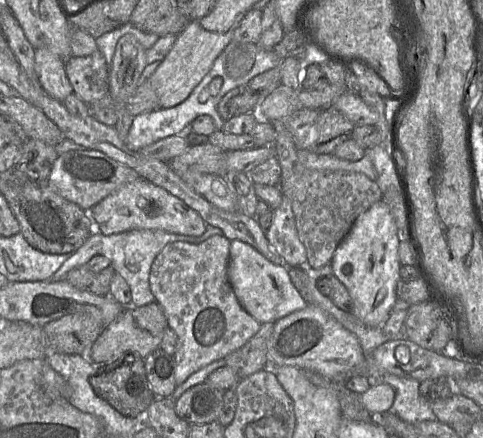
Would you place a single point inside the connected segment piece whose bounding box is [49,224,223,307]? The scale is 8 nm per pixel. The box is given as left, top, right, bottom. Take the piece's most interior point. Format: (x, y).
(131, 253)

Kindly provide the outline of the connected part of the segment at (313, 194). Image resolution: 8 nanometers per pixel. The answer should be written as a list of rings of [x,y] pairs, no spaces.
[[[272,120],[276,130],[274,155],[281,167],[279,188],[291,201],[299,238],[306,249],[307,264],[321,268],[331,262],[337,246],[345,238],[356,219],[373,204],[382,200],[376,181],[362,173],[324,171],[306,168],[299,162],[298,149],[285,120]]]

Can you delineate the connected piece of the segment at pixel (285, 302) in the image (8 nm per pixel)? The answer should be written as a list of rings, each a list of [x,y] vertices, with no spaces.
[[[230,241],[227,277],[241,306],[260,324],[276,322],[308,305],[292,283],[287,267],[273,264],[242,241]]]

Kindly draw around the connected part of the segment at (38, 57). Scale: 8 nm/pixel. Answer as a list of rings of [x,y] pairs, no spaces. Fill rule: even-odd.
[[[35,49],[34,64],[39,83],[52,98],[60,102],[73,93],[64,62],[47,49]]]

